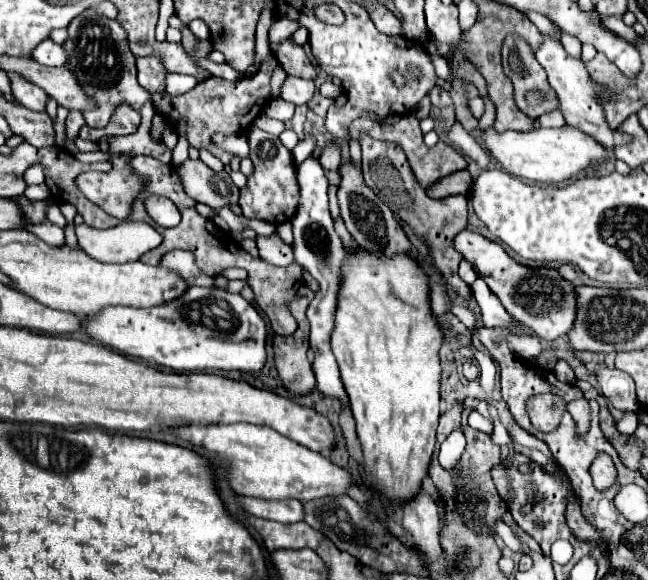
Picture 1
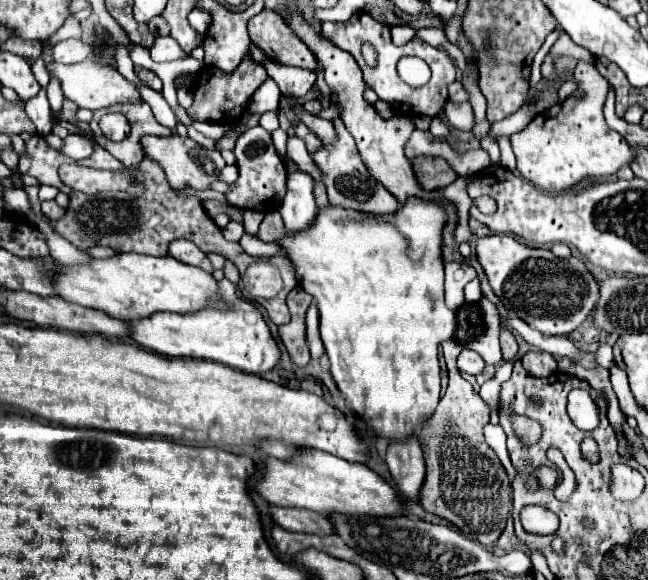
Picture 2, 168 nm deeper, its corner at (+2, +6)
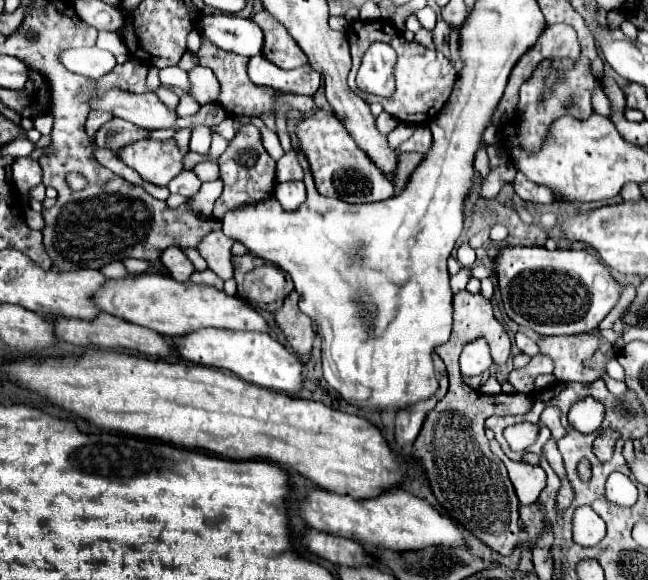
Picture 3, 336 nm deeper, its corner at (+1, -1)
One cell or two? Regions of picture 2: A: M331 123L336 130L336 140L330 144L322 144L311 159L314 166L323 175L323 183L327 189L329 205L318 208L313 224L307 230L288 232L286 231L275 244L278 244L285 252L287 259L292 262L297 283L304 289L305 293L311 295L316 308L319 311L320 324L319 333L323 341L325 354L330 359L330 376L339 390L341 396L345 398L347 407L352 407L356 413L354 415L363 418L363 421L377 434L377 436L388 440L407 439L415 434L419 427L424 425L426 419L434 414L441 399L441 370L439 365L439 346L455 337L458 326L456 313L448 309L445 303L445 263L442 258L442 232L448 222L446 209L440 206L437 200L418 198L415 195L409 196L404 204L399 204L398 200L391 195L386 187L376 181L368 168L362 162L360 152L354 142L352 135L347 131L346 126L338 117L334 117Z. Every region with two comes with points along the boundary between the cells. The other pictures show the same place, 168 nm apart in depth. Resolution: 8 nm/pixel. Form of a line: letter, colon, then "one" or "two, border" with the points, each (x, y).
A: two, border (329, 204), (342, 206), (346, 209), (357, 209), (371, 214), (393, 213), (400, 205)

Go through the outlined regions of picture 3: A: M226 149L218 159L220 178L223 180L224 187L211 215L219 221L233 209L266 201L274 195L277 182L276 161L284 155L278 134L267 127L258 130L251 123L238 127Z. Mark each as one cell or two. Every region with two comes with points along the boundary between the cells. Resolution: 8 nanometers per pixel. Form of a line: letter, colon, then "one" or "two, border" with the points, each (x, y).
A: two, border (260, 130), (262, 146), (275, 161)

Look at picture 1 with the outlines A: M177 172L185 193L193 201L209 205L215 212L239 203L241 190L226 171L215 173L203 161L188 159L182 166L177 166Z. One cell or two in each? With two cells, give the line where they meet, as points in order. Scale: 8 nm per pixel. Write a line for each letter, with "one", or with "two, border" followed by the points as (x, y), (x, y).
A: one

